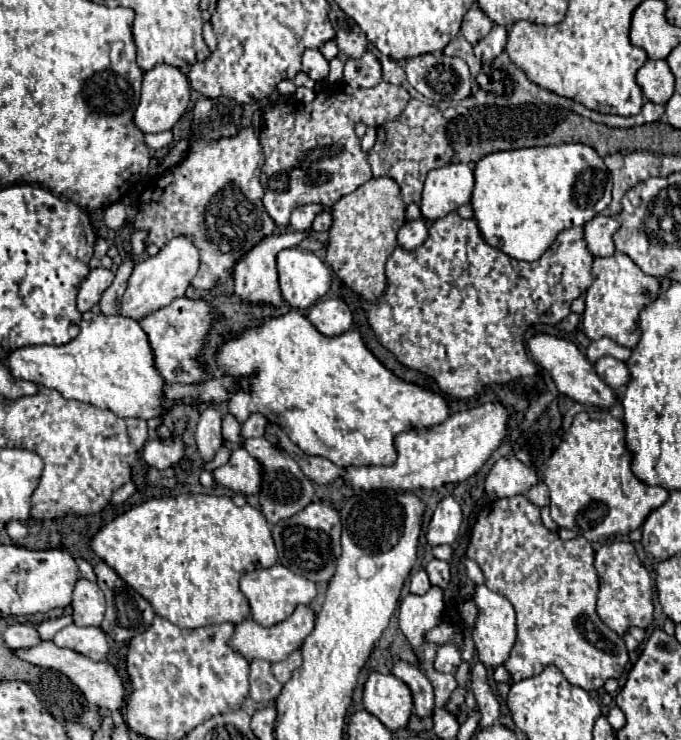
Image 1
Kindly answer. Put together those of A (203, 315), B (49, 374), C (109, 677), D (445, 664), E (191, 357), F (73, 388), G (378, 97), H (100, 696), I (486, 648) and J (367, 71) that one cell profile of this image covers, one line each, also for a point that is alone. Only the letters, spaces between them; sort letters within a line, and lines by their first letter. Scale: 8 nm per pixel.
A E
B F
C H
D
G
I
J

